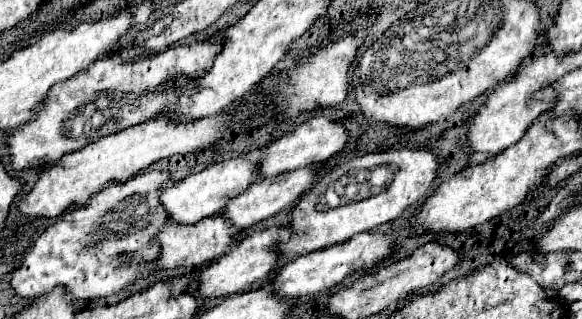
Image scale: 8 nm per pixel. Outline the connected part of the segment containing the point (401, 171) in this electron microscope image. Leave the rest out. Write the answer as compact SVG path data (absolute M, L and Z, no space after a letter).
M388 150L364 154L320 178L294 208L292 240L282 252L288 260L320 248L342 244L354 234L392 222L424 198L436 178L438 158L430 150Z

